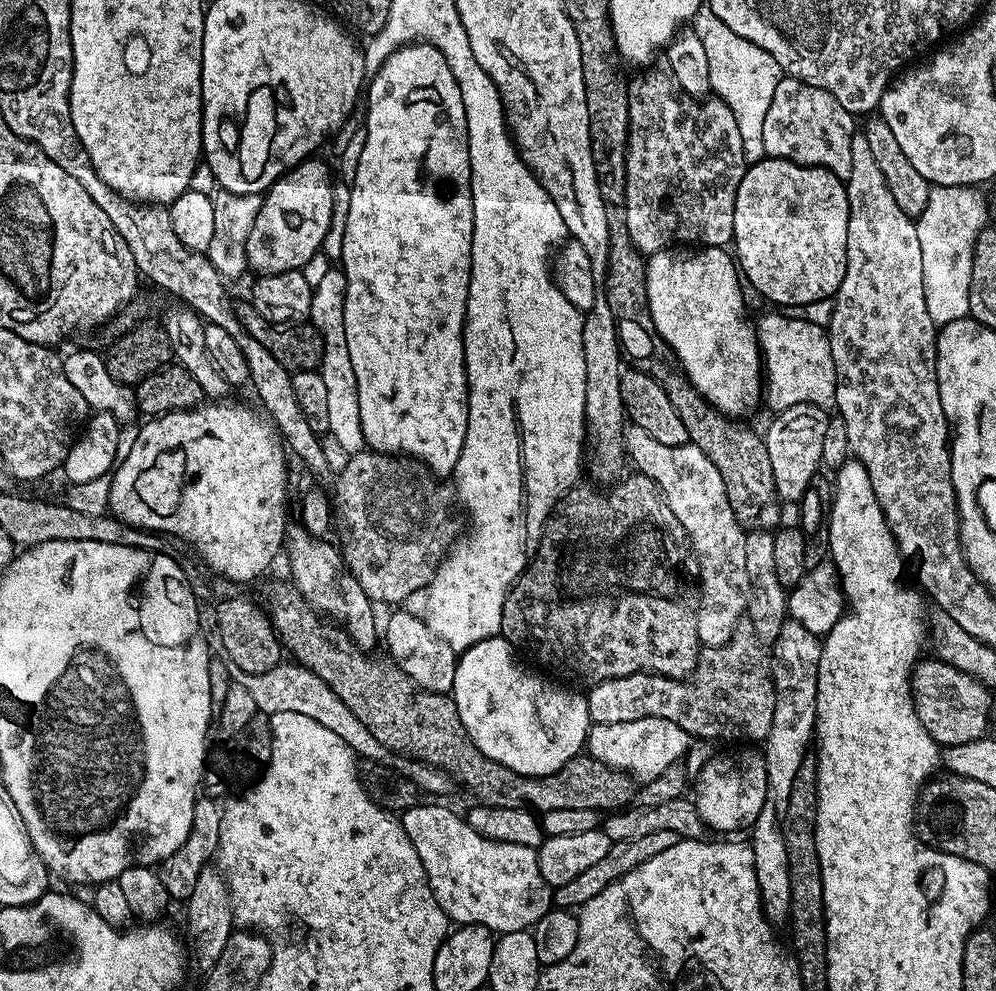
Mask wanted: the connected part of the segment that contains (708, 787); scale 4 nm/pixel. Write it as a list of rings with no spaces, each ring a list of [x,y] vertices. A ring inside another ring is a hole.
[[[763,751],[728,752],[725,756],[712,756],[704,764],[700,777],[695,777],[694,803],[698,814],[716,834],[736,834],[739,828],[751,829],[766,802],[768,779]]]

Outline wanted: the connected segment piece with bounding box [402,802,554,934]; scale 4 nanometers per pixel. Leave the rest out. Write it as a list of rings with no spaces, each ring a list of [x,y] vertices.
[[[421,803],[419,806],[403,813],[402,823],[414,850],[418,850],[418,858],[422,858],[424,873],[428,876],[428,884],[432,888],[434,898],[448,915],[449,921],[457,925],[481,924],[494,934],[506,932],[522,932],[531,929],[550,911],[554,904],[554,892],[544,881],[540,873],[540,857],[537,849],[522,846],[514,842],[488,840],[474,826],[468,824],[463,815],[443,808],[443,803]]]

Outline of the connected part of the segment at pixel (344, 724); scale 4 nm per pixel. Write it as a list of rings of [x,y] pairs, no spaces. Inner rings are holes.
[[[281,662],[274,666],[274,670],[266,670],[266,674],[245,675],[242,682],[254,698],[257,712],[265,712],[271,717],[274,714],[306,714],[306,718],[314,718],[314,722],[326,726],[326,730],[334,730],[334,734],[338,734],[342,742],[349,744],[361,761],[384,762],[389,759],[387,756],[390,756],[390,750],[382,746],[382,742],[378,742],[374,734],[370,734],[358,714],[354,714],[354,710],[350,710],[350,706],[346,706],[346,702],[342,702],[342,698],[338,698],[338,694],[334,694],[334,690],[330,690],[330,686],[322,682],[322,678],[318,678],[318,674],[314,674],[303,664]]]

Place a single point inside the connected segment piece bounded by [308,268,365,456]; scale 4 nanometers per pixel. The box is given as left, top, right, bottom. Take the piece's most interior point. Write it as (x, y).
(327, 315)

